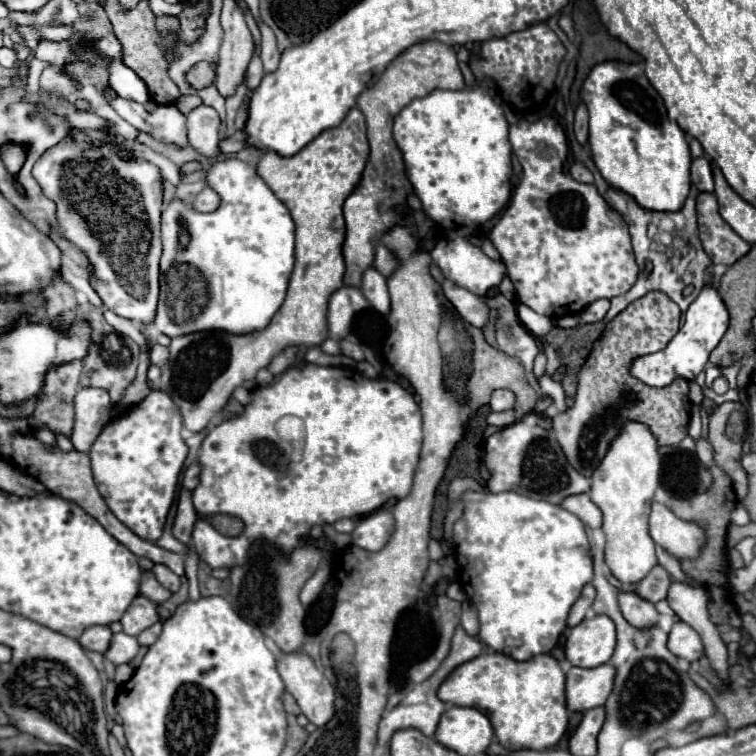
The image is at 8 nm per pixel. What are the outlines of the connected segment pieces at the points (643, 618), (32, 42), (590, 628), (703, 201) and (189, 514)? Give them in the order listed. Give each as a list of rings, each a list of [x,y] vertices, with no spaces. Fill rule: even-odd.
[[[619,591],[619,607],[621,607],[623,617],[639,629],[657,623],[659,615],[655,611],[655,605],[647,599],[641,599],[633,591]]]
[[[15,25],[15,29],[25,37],[25,41],[27,41],[27,47],[37,47],[37,43],[43,39],[33,27],[27,27],[27,25]]]
[[[595,615],[569,629],[565,655],[571,665],[599,667],[615,651],[615,623],[609,617]]]
[[[699,193],[697,213],[699,237],[705,253],[713,263],[723,263],[729,267],[749,253],[751,245],[743,241],[719,215],[717,197],[713,193]]]
[[[181,491],[179,503],[177,503],[177,515],[173,523],[173,537],[179,539],[181,543],[189,543],[195,521],[197,521],[197,513],[191,505],[191,493]]]

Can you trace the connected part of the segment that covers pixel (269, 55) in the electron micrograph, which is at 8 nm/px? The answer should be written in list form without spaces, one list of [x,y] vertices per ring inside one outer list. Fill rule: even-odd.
[[[259,25],[261,29],[261,35],[263,35],[263,41],[261,41],[261,61],[263,61],[263,67],[265,67],[265,73],[273,73],[279,65],[279,57],[281,53],[277,51],[277,41],[275,41],[275,35],[269,27],[265,25]]]

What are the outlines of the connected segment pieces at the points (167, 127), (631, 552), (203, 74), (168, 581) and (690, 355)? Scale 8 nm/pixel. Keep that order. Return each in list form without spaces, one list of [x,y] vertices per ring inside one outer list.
[[[117,97],[113,101],[113,109],[133,127],[159,139],[161,143],[187,147],[187,131],[185,131],[185,115],[175,105],[159,105],[155,111],[147,111],[145,105],[127,101]]]
[[[625,421],[591,477],[589,497],[603,511],[603,531],[607,537],[605,561],[621,583],[637,583],[651,571],[653,565],[657,565],[655,543],[647,533],[647,519],[653,493],[659,485],[659,473],[661,455],[655,435],[645,423]]]
[[[199,63],[199,65],[195,65],[195,67],[187,73],[187,81],[189,81],[193,87],[197,87],[197,89],[209,85],[213,79],[215,79],[215,73],[213,73],[213,69],[211,69],[209,63]]]
[[[155,565],[153,567],[153,573],[155,573],[155,577],[157,577],[157,581],[163,585],[163,587],[167,587],[169,591],[177,591],[179,589],[179,577],[169,569],[169,567],[165,567],[165,565]]]
[[[707,283],[701,289],[701,293],[697,295],[697,299],[689,305],[689,309],[685,313],[685,323],[679,329],[679,333],[673,337],[673,341],[663,351],[657,351],[657,353],[633,359],[631,365],[629,365],[629,373],[635,379],[639,379],[639,381],[643,381],[645,385],[651,385],[651,387],[665,387],[675,377],[695,379],[699,375],[699,371],[705,369],[711,351],[723,339],[727,327],[729,327],[727,309],[725,309],[725,305],[723,305],[723,301],[721,301],[715,285]]]

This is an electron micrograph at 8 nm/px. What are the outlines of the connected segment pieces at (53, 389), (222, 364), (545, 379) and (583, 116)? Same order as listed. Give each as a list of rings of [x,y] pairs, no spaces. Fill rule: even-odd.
[[[75,361],[71,365],[61,365],[59,369],[49,369],[43,395],[37,401],[33,415],[29,417],[29,425],[33,429],[45,427],[53,433],[71,437],[75,417],[71,397],[77,393],[81,367],[83,365]]]
[[[353,107],[349,115],[343,119],[339,127],[323,131],[319,137],[315,137],[309,145],[305,145],[299,153],[291,157],[283,157],[275,151],[267,151],[261,161],[257,163],[259,177],[269,185],[269,189],[277,195],[279,201],[285,203],[289,209],[297,233],[295,233],[295,269],[289,279],[287,297],[271,319],[271,325],[259,333],[249,333],[243,337],[231,337],[227,333],[191,333],[183,337],[175,337],[169,345],[171,361],[163,367],[161,385],[165,385],[165,391],[173,397],[177,403],[183,425],[197,433],[203,431],[211,419],[213,413],[225,407],[227,399],[231,397],[233,389],[241,385],[247,379],[253,379],[255,373],[269,365],[269,361],[281,353],[287,345],[321,345],[327,339],[327,303],[329,297],[343,287],[343,275],[345,275],[345,261],[343,261],[343,241],[345,241],[345,219],[343,219],[343,203],[353,193],[355,187],[361,183],[363,169],[367,165],[369,157],[369,141],[367,141],[367,125],[365,117],[359,107]]]
[[[543,375],[539,379],[539,387],[541,387],[541,393],[543,395],[547,395],[547,397],[553,399],[553,405],[555,405],[555,409],[559,413],[563,413],[567,409],[567,405],[565,405],[565,393],[563,393],[561,383],[555,383],[549,375]]]
[[[579,105],[575,111],[575,121],[573,121],[573,133],[579,145],[587,145],[587,109],[585,105]]]

